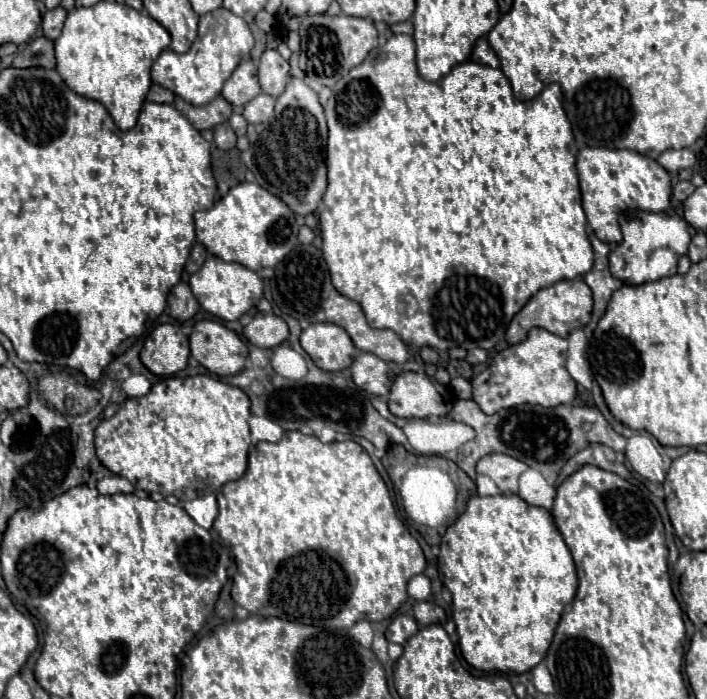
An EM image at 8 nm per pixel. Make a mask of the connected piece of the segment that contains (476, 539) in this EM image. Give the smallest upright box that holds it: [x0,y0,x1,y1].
[439,494,577,674]

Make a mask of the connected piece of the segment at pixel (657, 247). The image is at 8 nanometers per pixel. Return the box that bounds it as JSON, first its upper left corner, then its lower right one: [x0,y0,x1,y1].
[609,210,691,286]

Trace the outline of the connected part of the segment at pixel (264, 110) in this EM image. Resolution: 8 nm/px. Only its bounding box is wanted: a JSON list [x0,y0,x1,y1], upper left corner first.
[243,94,275,124]

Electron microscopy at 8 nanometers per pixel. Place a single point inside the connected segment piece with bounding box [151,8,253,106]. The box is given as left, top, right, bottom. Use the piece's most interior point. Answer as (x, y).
(223, 40)

